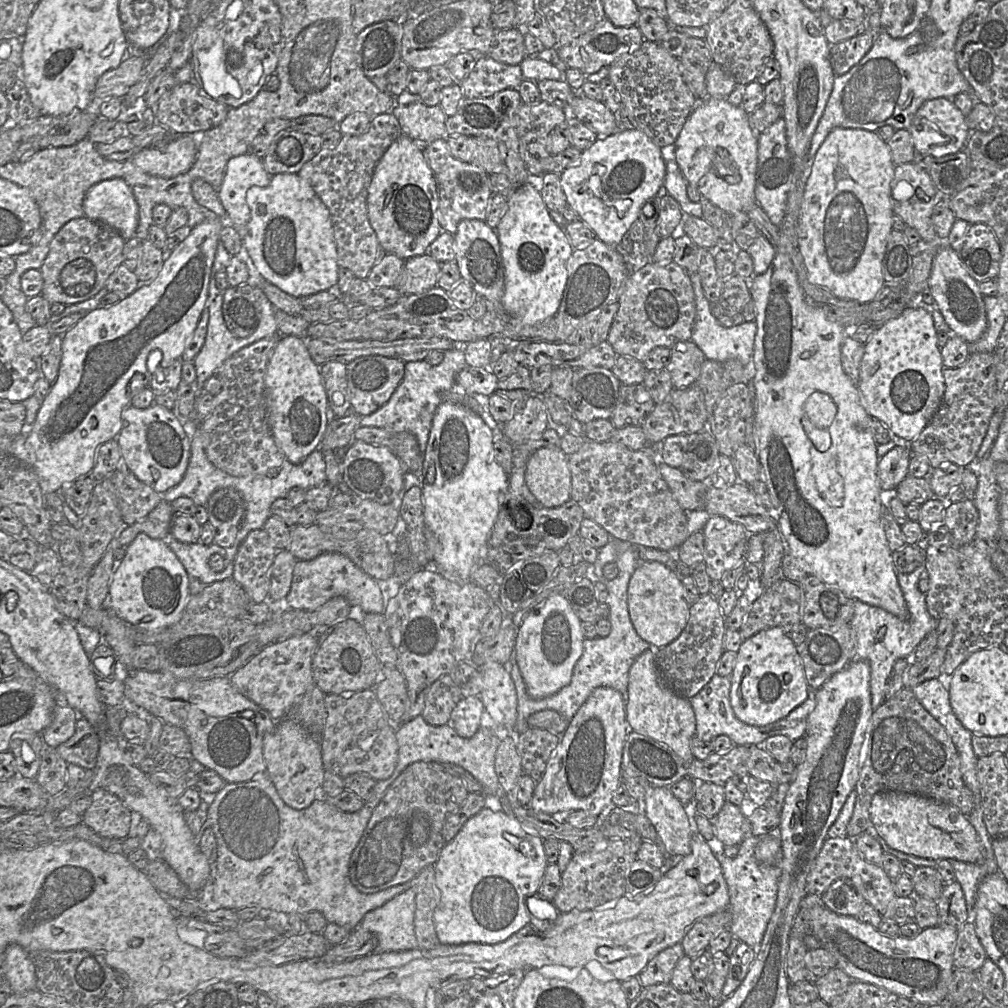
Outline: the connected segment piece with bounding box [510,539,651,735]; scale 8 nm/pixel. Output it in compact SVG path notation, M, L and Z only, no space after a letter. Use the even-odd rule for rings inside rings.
M610 539L603 548L599 549L598 558L591 565L591 573L588 579L593 583L597 581L602 582L608 591L606 603L610 610L608 619L611 623L611 632L604 638L584 638L583 653L574 666L571 681L567 686L551 696L534 699L528 694L517 662L512 663L510 675L515 685L518 700L517 720L513 734L520 735L525 733L529 729L527 722L529 716L543 710L557 711L571 721L592 691L598 687L608 687L617 690L621 693L626 703L630 668L640 654L651 648L651 645L644 641L635 631L628 611L627 592L629 581L637 566L642 562L635 547L617 539ZM607 563L615 563L618 566L618 575L612 580L606 579L603 573L603 568Z

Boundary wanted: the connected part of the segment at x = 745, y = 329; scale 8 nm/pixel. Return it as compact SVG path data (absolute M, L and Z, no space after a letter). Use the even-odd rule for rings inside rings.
M689 273L695 295L695 320L691 341L694 342L705 355L706 359L724 363L727 360L738 360L746 366L751 360L754 351L757 325L755 320L743 322L726 328L722 326L711 312L711 303L707 300L698 273Z

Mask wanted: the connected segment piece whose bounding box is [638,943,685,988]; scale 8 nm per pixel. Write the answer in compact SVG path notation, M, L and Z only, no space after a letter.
M681 943L658 953L638 976L642 988L670 983L677 962L684 955Z

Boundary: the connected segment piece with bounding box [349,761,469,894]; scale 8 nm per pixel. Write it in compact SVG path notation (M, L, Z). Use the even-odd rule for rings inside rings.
M418 761L405 768L387 788L375 807L367 827L349 862L349 877L353 886L363 894L373 894L415 878L426 866L434 865L446 844L443 827L446 819L458 812L469 792L463 781L450 774L442 764Z

